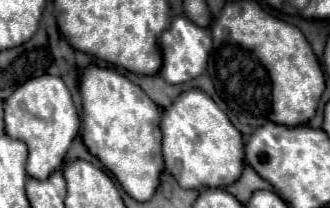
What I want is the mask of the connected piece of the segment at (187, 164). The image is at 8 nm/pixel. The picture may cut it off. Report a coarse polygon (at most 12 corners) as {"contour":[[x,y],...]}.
{"contour":[[202,90],[162,114],[166,170],[182,188],[226,188],[244,140]]}

